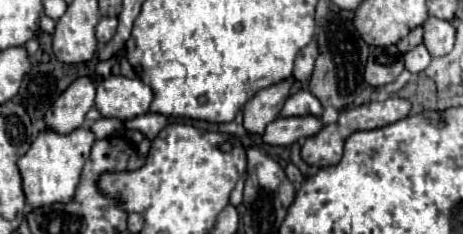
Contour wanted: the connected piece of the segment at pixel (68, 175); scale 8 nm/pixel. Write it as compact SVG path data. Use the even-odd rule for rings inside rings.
M53 129L41 131L31 143L29 151L17 161L23 177L23 191L31 207L43 207L51 203L69 203L75 195L83 163L91 151L95 135L91 129L75 129L67 135L55 133Z

